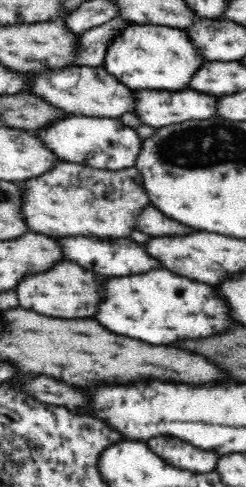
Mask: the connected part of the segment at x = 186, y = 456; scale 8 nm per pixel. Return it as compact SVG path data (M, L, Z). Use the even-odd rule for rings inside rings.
M160 435L146 441L156 455L174 467L184 471L212 471L218 465L218 455L214 451L202 451L178 437Z

